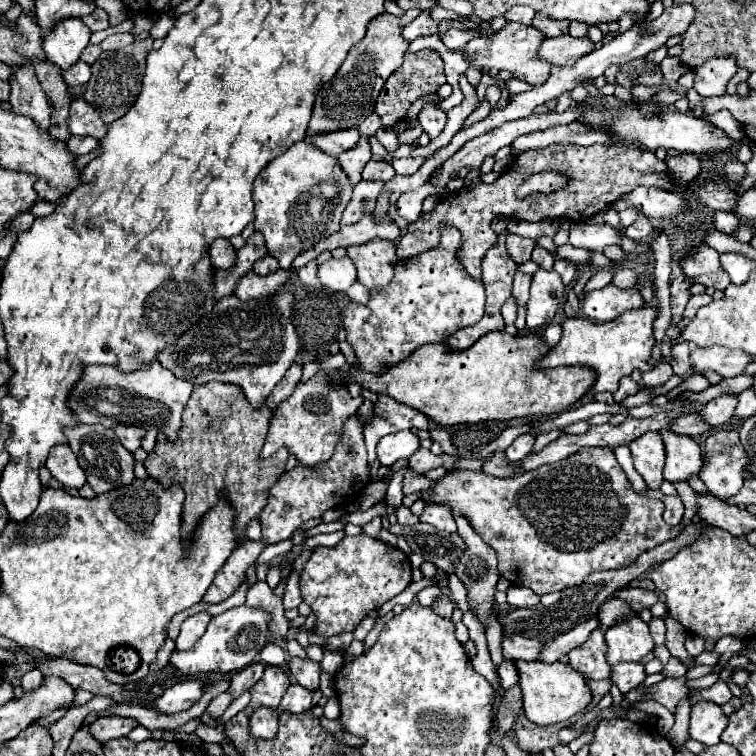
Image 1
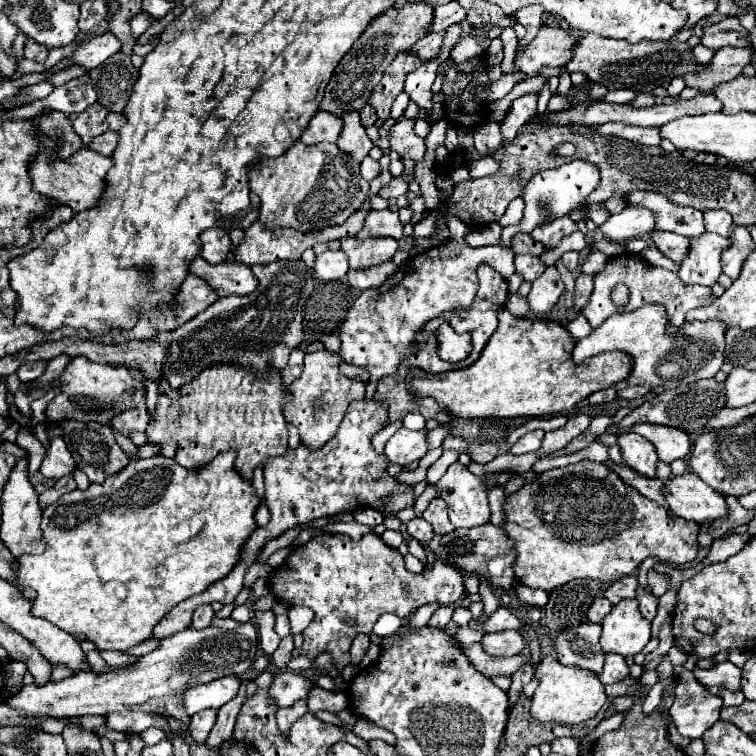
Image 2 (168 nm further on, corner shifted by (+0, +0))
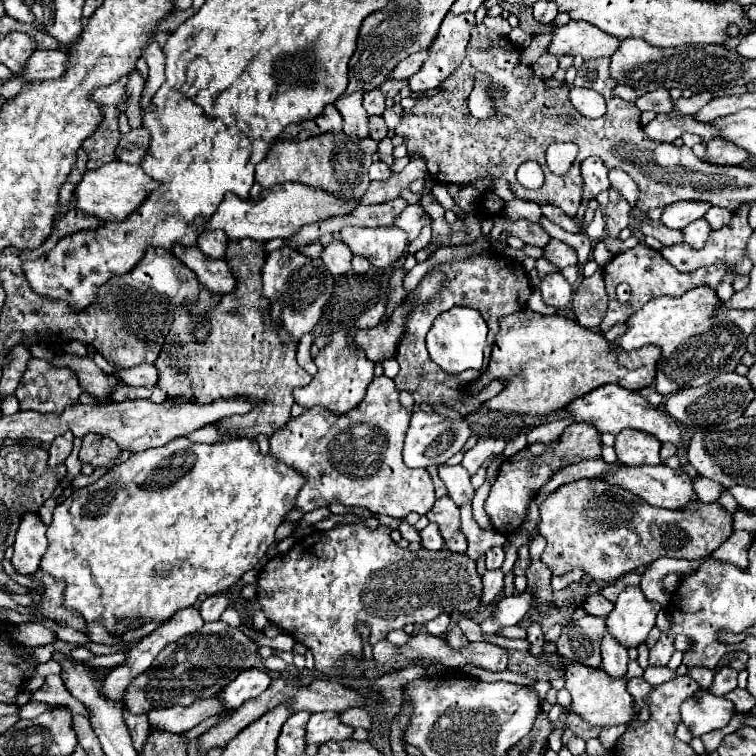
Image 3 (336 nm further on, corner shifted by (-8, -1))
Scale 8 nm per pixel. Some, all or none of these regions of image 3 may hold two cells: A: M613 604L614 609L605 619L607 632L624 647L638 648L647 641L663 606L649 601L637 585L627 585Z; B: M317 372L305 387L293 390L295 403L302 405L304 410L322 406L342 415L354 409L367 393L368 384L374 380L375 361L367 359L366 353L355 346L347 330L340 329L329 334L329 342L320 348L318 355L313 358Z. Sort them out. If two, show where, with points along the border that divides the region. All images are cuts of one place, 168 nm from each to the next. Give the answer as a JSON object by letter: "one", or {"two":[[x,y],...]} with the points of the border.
{"A":"one","B":"one"}

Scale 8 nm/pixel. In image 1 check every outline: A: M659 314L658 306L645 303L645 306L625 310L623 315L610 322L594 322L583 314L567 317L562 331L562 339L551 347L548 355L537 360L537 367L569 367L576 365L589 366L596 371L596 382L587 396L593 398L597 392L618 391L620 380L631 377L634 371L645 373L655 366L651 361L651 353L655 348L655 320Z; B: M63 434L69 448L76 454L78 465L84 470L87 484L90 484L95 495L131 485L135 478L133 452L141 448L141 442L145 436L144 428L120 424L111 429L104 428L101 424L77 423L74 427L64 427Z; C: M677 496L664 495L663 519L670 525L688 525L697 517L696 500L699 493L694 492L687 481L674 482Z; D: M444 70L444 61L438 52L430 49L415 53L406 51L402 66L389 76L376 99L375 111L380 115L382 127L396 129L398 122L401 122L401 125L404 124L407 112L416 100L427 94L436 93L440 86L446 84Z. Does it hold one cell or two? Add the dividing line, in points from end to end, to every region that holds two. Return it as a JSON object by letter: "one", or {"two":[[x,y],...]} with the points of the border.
{"A":"one","B":{"two":[[113,429],[120,443],[132,453]]},"C":{"two":[[677,496],[681,499],[684,506],[681,524]]},"D":"one"}

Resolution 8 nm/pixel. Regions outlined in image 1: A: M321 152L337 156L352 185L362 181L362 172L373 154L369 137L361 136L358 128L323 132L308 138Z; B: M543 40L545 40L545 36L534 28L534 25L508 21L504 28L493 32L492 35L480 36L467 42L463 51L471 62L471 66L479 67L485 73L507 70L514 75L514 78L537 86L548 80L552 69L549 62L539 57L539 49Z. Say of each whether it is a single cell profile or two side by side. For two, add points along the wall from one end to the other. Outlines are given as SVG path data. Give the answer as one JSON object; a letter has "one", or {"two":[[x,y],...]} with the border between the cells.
{"A":{"two":[[361,136],[352,147],[342,151],[337,156]]},"B":"one"}

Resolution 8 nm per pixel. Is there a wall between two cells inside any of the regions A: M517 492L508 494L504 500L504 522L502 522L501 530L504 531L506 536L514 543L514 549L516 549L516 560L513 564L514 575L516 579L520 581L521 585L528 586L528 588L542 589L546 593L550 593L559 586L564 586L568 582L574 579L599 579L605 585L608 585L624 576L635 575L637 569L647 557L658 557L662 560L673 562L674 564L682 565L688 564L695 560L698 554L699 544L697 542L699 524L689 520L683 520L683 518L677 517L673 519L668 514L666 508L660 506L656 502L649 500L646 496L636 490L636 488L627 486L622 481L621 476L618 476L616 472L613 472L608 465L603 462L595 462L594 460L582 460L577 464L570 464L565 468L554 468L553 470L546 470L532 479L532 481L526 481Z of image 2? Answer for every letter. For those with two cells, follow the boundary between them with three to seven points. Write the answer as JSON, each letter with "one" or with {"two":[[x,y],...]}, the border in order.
{"A":"one"}

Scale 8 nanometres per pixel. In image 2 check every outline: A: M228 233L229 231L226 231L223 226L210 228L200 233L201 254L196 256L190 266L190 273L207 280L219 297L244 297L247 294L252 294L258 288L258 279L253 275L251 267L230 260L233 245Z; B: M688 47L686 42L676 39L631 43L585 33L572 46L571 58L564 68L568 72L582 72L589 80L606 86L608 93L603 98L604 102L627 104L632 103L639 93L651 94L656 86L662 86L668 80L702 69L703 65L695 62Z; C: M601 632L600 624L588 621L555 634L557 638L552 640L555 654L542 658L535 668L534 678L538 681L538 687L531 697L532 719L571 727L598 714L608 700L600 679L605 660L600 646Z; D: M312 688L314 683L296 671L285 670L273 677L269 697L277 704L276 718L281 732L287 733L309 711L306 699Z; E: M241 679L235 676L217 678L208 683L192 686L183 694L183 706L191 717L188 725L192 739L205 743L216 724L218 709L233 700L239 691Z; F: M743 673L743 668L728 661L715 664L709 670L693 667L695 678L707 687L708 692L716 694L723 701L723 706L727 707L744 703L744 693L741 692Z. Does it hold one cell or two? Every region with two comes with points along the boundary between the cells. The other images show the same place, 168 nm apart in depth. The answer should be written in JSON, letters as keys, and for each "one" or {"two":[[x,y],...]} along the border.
{"A":{"two":[[199,255],[210,263],[229,260]]},"B":{"two":[[608,91],[610,89],[627,88],[638,93]]},"C":{"two":[[554,654],[564,665],[582,667],[599,676]]},"D":{"two":[[305,700],[300,698],[289,706],[280,706],[278,708]]},"E":{"two":[[217,709],[215,707],[206,707],[200,709],[191,717]]},"F":{"two":[[707,687],[720,685],[733,691],[740,691]]}}

